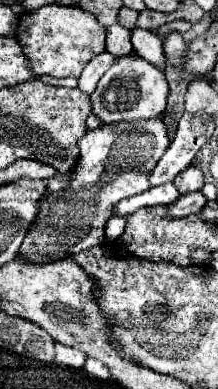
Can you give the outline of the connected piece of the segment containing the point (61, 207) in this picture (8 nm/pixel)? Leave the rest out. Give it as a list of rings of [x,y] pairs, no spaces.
[[[158,117],[110,123],[86,131],[78,143],[80,163],[76,163],[76,171],[70,175],[70,187],[66,191],[50,193],[50,197],[40,201],[42,221],[30,227],[20,247],[20,257],[30,263],[50,263],[68,259],[88,247],[102,245],[104,225],[112,207],[118,201],[148,189],[148,175],[168,145],[166,125]]]

